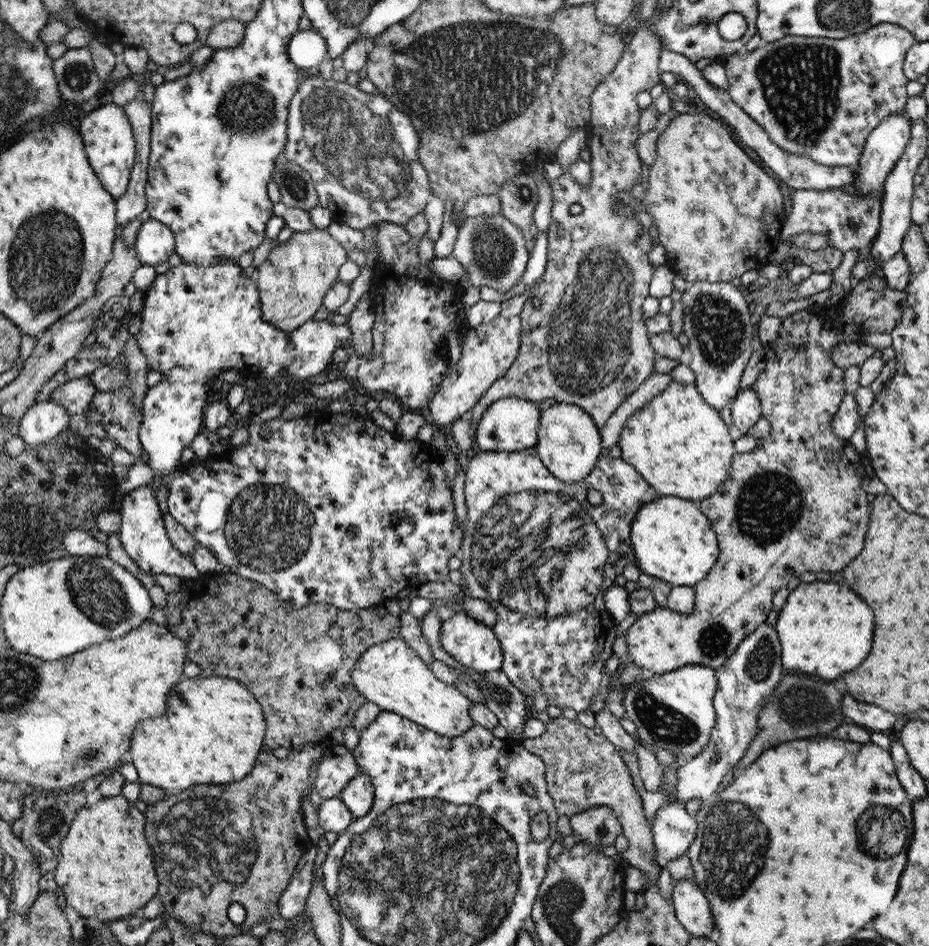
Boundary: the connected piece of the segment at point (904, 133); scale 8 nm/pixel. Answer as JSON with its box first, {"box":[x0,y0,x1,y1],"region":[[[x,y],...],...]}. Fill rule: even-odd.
{"box":[852,113,912,195],"region":[[[890,113],[888,117],[882,119],[882,122],[874,130],[870,131],[864,146],[864,152],[861,153],[857,166],[854,167],[856,176],[854,176],[852,186],[858,195],[866,195],[866,193],[880,191],[884,188],[884,181],[888,178],[888,173],[900,160],[908,142],[910,142],[912,124],[907,114]]]}

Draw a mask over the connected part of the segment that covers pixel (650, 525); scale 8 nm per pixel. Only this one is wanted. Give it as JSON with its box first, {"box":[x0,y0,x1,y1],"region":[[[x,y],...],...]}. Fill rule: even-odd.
{"box":[631,496,718,588],"region":[[[674,496],[656,498],[636,512],[632,520],[631,542],[636,563],[642,572],[659,578],[672,586],[694,588],[706,578],[714,566],[718,554],[718,541],[708,517],[700,510],[699,504]]]}

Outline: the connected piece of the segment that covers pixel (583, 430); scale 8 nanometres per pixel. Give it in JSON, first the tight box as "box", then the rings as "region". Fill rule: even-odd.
{"box":[534,403,602,483],"region":[[[556,403],[550,408],[542,409],[538,425],[538,442],[534,450],[556,478],[568,483],[584,481],[584,477],[594,469],[602,447],[599,428],[580,406]]]}

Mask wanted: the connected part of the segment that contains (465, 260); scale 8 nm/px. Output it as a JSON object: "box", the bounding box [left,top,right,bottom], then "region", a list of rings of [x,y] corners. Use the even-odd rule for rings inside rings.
{"box":[451,212,530,296],"region":[[[500,212],[468,217],[457,230],[458,237],[451,256],[464,267],[468,287],[491,288],[506,296],[520,282],[530,258],[526,249],[528,238],[520,227],[516,227]]]}

